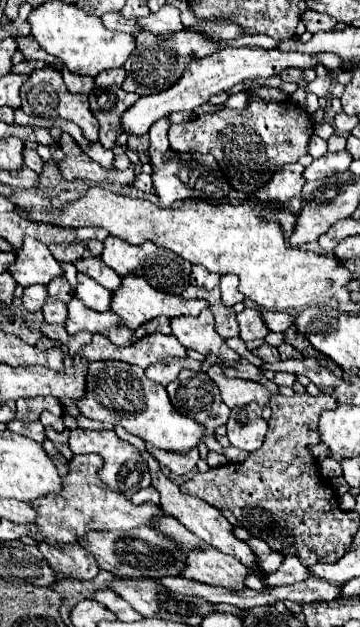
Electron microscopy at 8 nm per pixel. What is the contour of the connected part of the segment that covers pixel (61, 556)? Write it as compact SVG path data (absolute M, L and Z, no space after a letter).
M39 542L37 548L45 556L49 566L57 574L63 574L65 578L89 580L89 578L95 578L99 572L95 558L91 558L91 554L87 554L87 550L83 550L79 544L53 546L47 542Z

